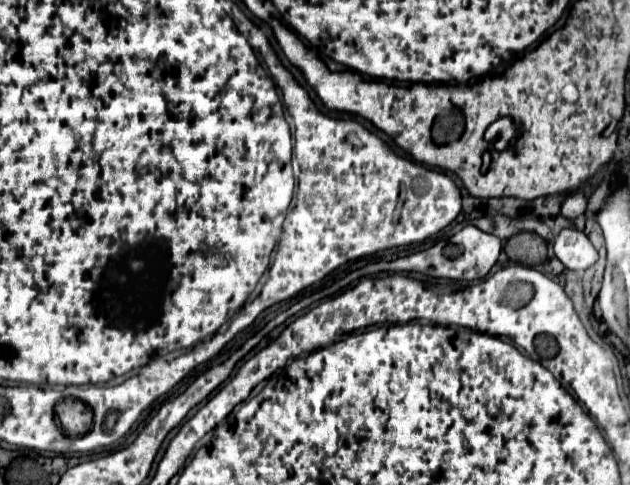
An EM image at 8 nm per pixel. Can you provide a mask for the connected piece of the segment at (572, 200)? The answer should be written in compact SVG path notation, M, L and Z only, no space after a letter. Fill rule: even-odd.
M572 193L572 195L568 195L566 201L562 203L562 215L564 215L566 219L572 219L572 221L574 221L576 217L584 215L584 211L586 211L586 199L584 199L582 193Z

